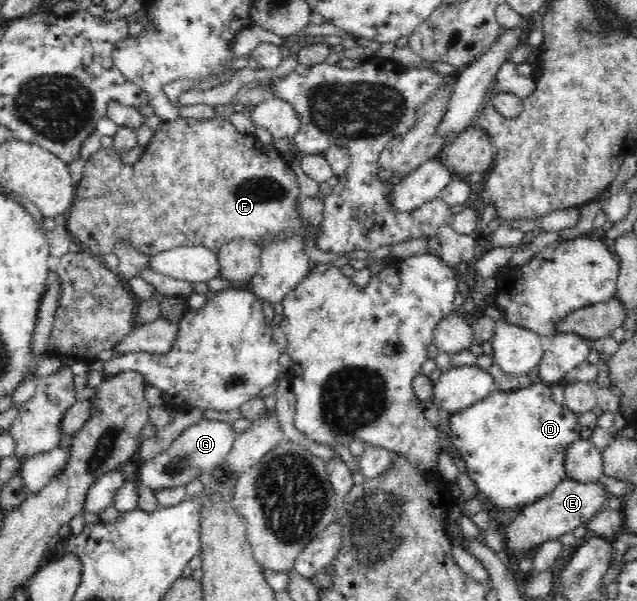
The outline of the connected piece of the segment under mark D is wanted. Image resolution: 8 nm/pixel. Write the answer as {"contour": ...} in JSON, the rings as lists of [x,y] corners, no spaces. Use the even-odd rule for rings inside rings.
{"contour":[[[543,382],[512,391],[494,389],[488,397],[476,401],[472,407],[447,415],[450,417],[452,444],[466,462],[466,472],[478,487],[479,493],[487,497],[488,507],[493,513],[512,508],[521,509],[536,503],[568,478],[564,467],[565,455],[568,447],[580,439],[579,415],[570,411],[565,404],[556,404],[552,399],[551,387]]]}

